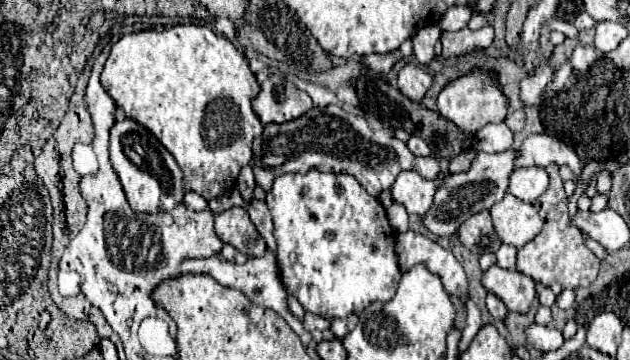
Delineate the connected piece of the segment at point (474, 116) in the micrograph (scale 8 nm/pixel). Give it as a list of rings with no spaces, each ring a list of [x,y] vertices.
[[[471,70],[455,80],[451,80],[439,94],[437,94],[437,110],[447,120],[455,122],[463,132],[475,134],[479,132],[487,122],[499,124],[505,120],[509,108],[509,100],[497,82],[497,72],[493,70]]]

